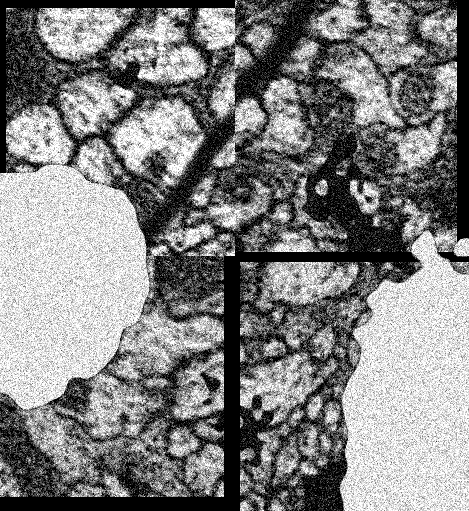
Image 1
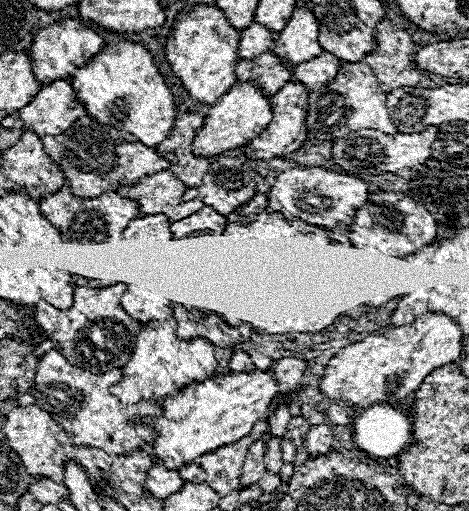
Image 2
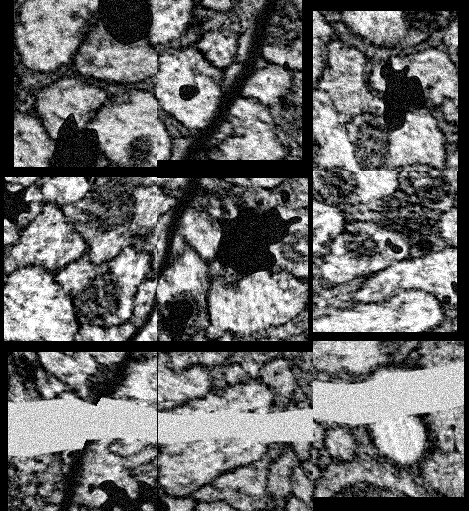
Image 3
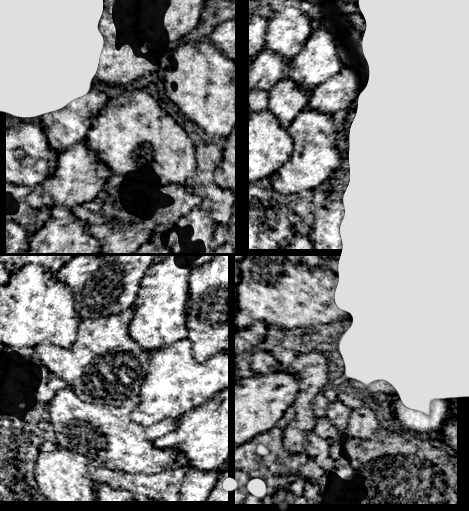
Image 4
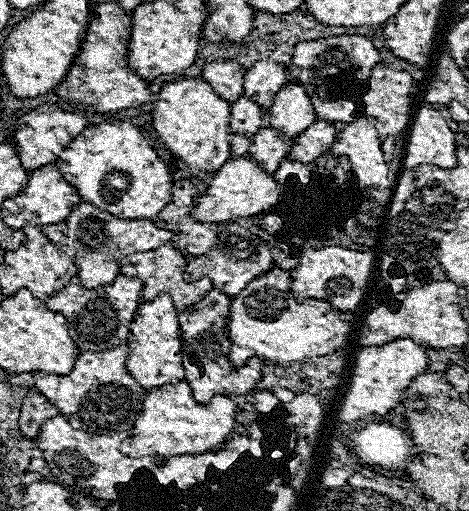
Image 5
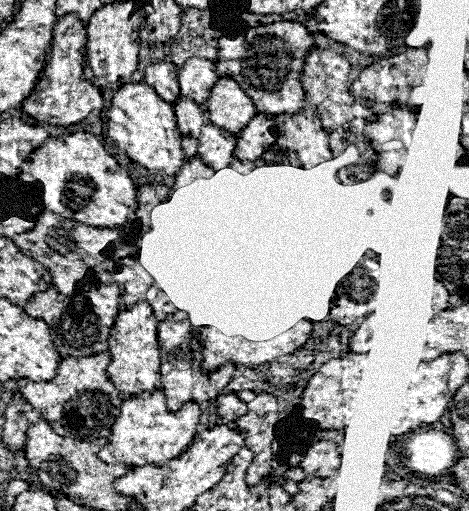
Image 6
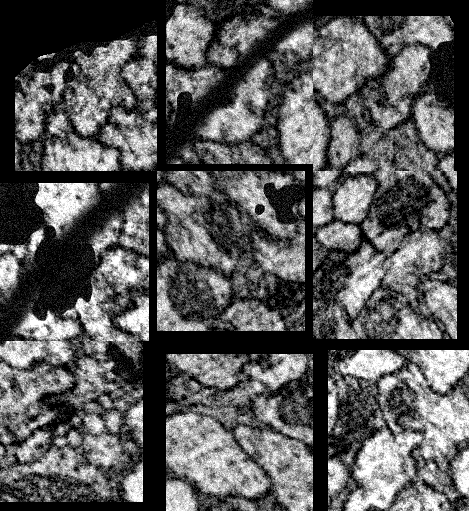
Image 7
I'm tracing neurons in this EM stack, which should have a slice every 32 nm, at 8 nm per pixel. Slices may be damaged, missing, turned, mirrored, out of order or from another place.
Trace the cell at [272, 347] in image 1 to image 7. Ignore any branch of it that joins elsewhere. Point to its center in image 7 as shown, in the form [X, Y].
[94, 345]

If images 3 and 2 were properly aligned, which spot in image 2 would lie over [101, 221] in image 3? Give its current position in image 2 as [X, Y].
[79, 160]

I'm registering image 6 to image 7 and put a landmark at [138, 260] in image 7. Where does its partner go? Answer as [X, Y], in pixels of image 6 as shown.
[175, 317]

